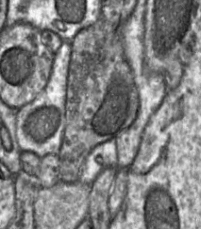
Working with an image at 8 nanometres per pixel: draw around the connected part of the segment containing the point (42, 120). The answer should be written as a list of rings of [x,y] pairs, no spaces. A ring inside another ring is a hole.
[[[70,43],[60,46],[59,61],[56,61],[45,88],[29,103],[16,111],[16,138],[21,151],[30,151],[42,158],[47,154],[58,155],[66,125],[66,94],[68,71],[71,58]]]

